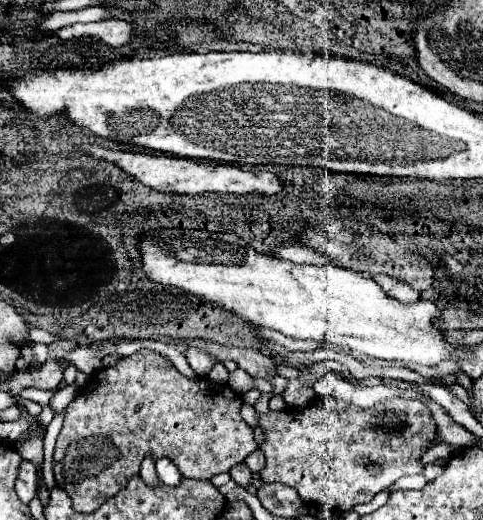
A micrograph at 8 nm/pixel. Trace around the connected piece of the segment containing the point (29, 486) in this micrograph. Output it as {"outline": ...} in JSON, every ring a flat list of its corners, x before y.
{"outline":[[22,461,20,465,20,475,16,481,16,493,22,501,32,501,38,489,38,481,36,481,36,467,30,461]]}

